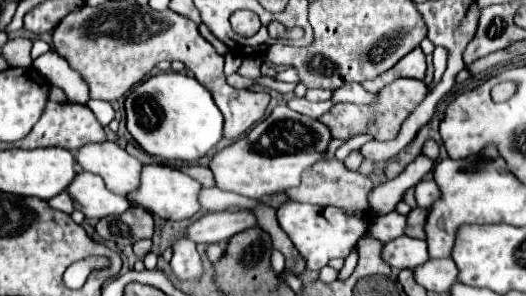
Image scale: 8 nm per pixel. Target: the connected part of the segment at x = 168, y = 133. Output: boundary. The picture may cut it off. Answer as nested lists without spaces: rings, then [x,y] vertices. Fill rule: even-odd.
[[[166,71],[138,83],[126,97],[126,125],[136,143],[154,157],[166,161],[198,161],[220,139],[224,117],[212,95],[194,77]]]

